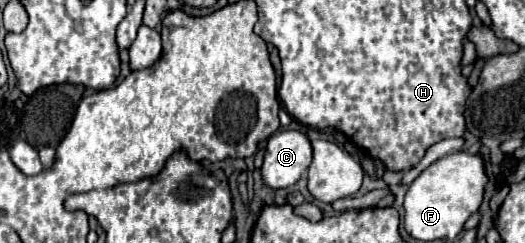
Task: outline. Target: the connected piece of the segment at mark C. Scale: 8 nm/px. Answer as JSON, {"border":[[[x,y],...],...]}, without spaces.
{"border":[[[280,130],[270,136],[264,164],[260,168],[262,182],[272,188],[288,188],[300,180],[312,162],[310,140],[298,130]]]}

